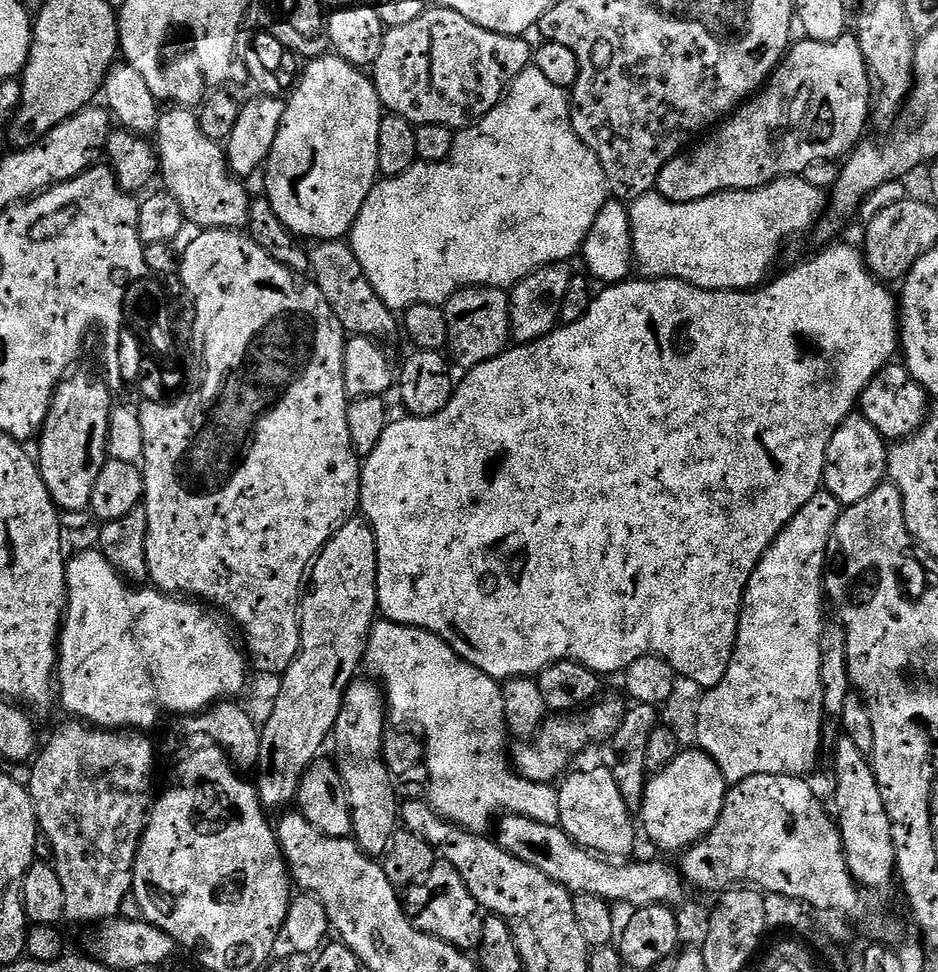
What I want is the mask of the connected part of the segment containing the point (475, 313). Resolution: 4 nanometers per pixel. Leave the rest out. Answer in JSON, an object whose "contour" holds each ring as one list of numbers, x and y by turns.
{"contour":[[498,288,468,290,463,295,453,296,446,311,450,317,448,332,451,351,456,351,457,358,468,368,502,351,504,339,512,336,512,301,507,291]]}

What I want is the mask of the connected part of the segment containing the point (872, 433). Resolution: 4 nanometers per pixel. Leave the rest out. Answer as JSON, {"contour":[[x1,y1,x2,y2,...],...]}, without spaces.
{"contour":[[862,414,845,418,828,443,823,487,842,506,853,506,874,494,888,476,889,445]]}

